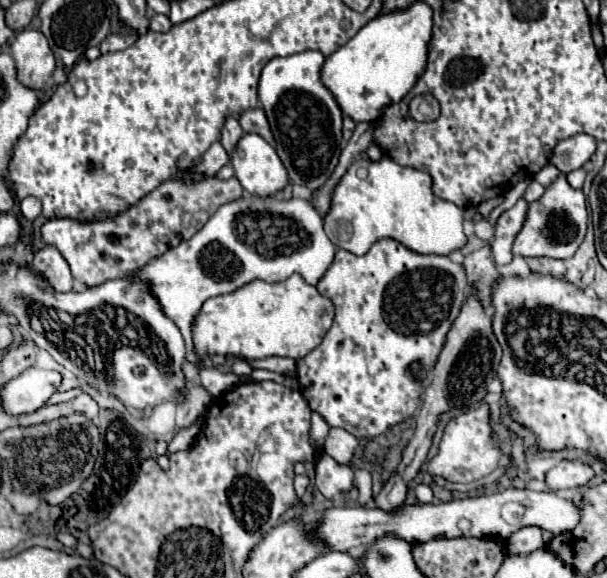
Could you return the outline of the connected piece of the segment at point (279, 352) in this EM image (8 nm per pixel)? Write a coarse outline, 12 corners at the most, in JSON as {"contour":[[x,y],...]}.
{"contour":[[290,276],[206,300],[200,358],[300,360],[334,306]]}

